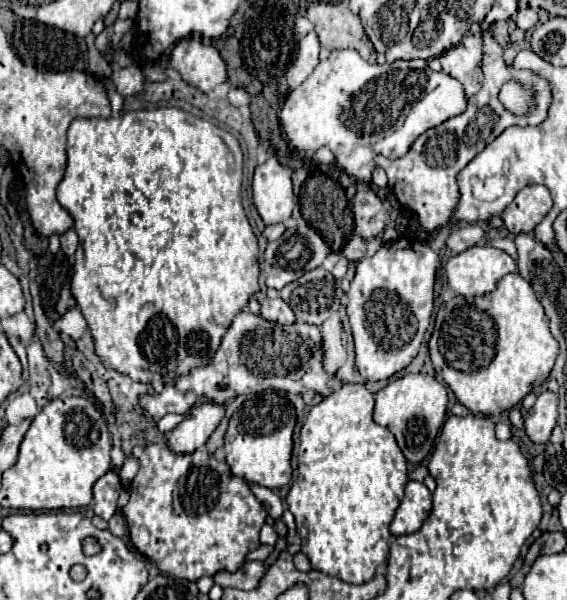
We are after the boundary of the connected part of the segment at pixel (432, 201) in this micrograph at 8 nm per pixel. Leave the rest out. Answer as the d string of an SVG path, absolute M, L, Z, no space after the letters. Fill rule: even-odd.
M486 35L486 39L484 39L482 71L484 71L482 89L474 97L470 97L464 113L460 113L460 115L444 121L442 125L422 133L412 143L408 153L402 157L398 157L398 159L388 159L382 155L376 157L376 165L384 167L384 171L388 175L388 187L394 191L400 205L412 209L418 215L420 225L426 231L434 231L434 229L442 227L450 219L450 215L454 213L458 199L460 199L456 175L488 143L492 143L508 125L538 125L540 121L544 121L546 111L550 107L548 81L544 81L542 77L536 77L534 73L514 71L512 67L506 67L504 59L502 59L502 49L500 49L494 35ZM506 81L518 81L520 85L534 89L534 93L536 93L534 95L534 111L530 111L528 115L514 115L500 103L498 91Z

